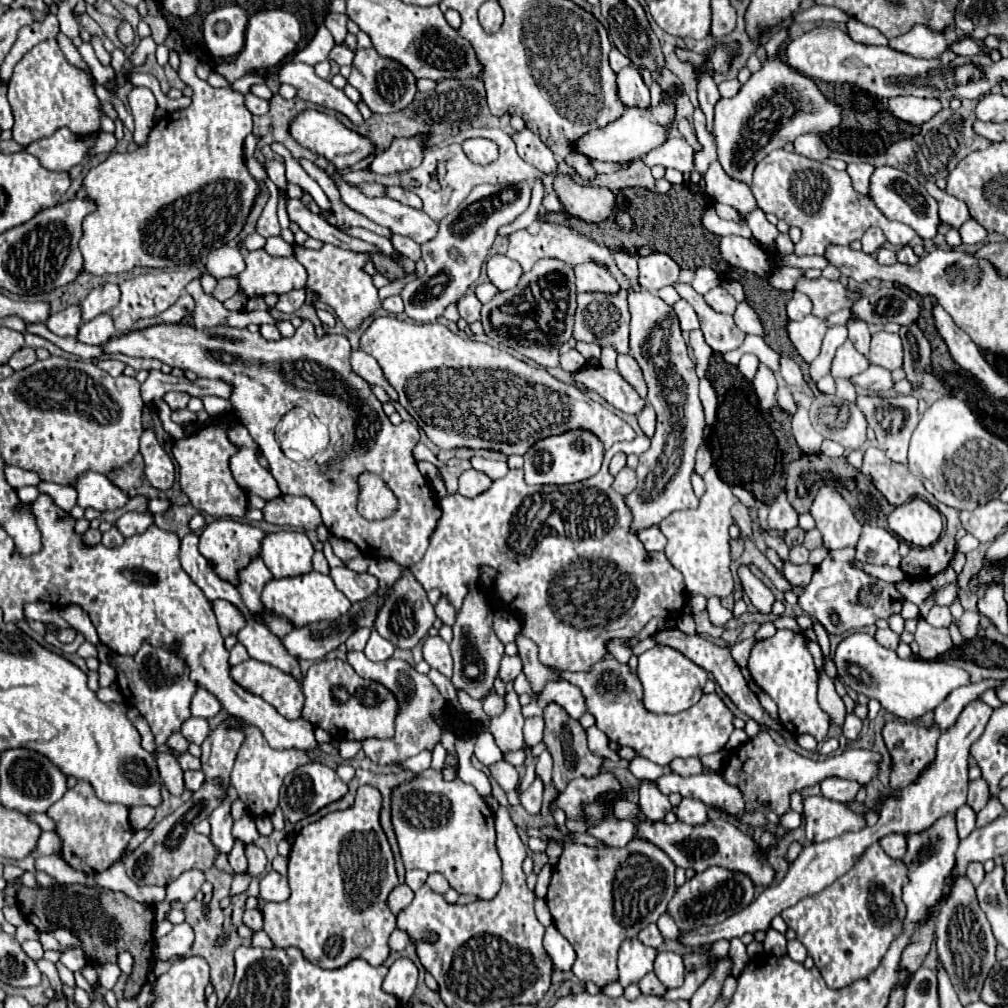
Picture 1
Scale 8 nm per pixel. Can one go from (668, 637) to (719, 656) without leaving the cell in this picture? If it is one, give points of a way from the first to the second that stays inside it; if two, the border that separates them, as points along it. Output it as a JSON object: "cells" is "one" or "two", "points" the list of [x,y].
{"cells":"one","points":[[717,653]]}

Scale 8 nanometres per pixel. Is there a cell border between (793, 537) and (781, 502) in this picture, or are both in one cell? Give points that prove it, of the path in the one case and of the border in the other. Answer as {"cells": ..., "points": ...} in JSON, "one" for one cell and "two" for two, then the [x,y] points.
{"cells":"two","points":[[787,532],[798,525]]}

